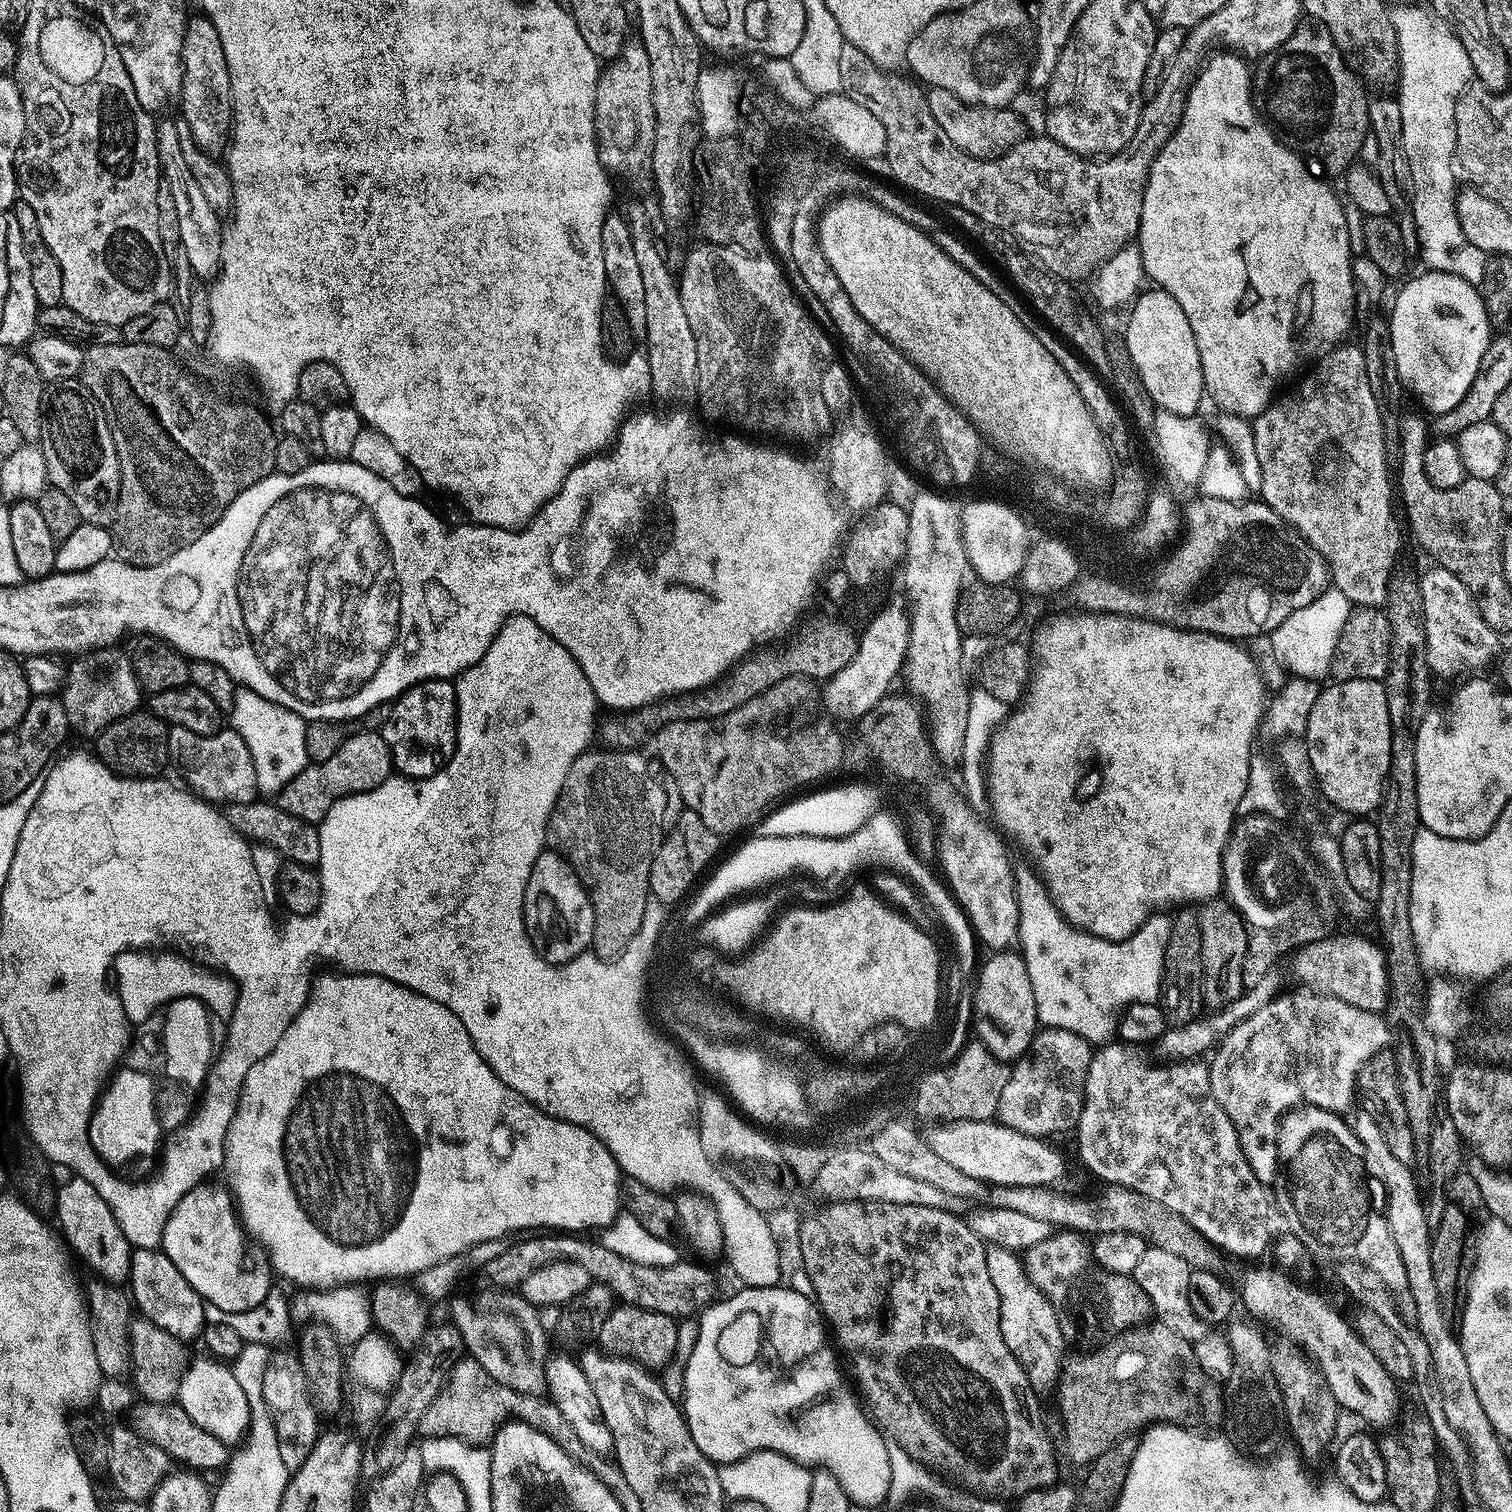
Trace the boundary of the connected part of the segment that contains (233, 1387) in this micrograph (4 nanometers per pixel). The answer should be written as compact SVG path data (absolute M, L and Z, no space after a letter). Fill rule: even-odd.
M207 1359L200 1360L197 1364L195 1361L190 1371L180 1381L178 1403L186 1410L186 1414L190 1414L194 1422L198 1422L198 1426L202 1426L202 1430L210 1430L210 1434L214 1434L223 1444L239 1445L245 1439L252 1419L246 1394L242 1394L242 1386L238 1386L238 1378L234 1378L232 1369L227 1363Z

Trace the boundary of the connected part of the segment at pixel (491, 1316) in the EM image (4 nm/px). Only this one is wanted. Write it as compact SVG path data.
M492 1290L485 1300L471 1304L468 1300L451 1301L451 1323L464 1338L467 1355L476 1360L502 1386L510 1386L527 1396L543 1397L546 1392L544 1368L550 1357L548 1336L535 1307L512 1290Z

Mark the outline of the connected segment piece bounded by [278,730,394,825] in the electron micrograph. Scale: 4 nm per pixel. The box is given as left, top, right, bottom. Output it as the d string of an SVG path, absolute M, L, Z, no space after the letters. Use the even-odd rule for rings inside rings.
M357 730L326 758L326 762L313 764L309 762L305 768L290 779L290 782L279 792L278 803L283 812L289 812L319 825L328 815L330 806L338 802L343 796L353 796L359 792L369 792L382 782L386 782L393 775L394 765L392 752L383 735L376 730Z

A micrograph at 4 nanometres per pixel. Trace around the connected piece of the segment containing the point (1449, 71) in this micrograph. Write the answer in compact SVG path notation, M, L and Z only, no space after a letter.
M1408 4L1405 6L1405 8L1395 8L1393 7L1391 9L1392 14L1392 24L1396 27L1396 49L1398 51L1398 81L1400 80L1400 94L1398 94L1398 101L1401 106L1401 112L1402 112L1402 138L1404 139L1404 148L1405 152L1408 155L1409 158L1409 166L1410 166L1410 174L1412 175L1412 191L1411 191L1411 197L1410 197L1410 215L1412 214L1412 224L1414 227L1416 227L1416 240L1418 243L1420 243L1420 256L1422 259L1425 260L1427 267L1431 269L1433 272L1449 272L1450 274L1458 274L1462 278L1466 278L1466 282L1470 282L1474 285L1480 285L1481 282L1484 280L1484 271L1486 270L1486 262L1488 261L1488 256L1485 252L1482 250L1478 250L1478 246L1474 246L1474 242L1470 242L1466 238L1466 234L1462 234L1462 226L1458 222L1458 214L1456 213L1456 193L1457 193L1457 184L1456 182L1456 176L1454 173L1452 173L1452 164L1454 168L1454 161L1457 159L1456 154L1456 103L1458 102L1458 98L1460 97L1461 92L1464 91L1465 88L1468 87L1469 84L1473 83L1474 80L1474 73L1472 71L1472 63L1470 62L1470 54L1466 54L1466 46L1464 43L1460 41L1460 33L1457 31L1457 29L1453 28L1451 24L1448 23L1447 20L1444 19L1443 16L1437 16L1435 12L1429 10L1427 7L1424 8L1414 8L1412 5Z

